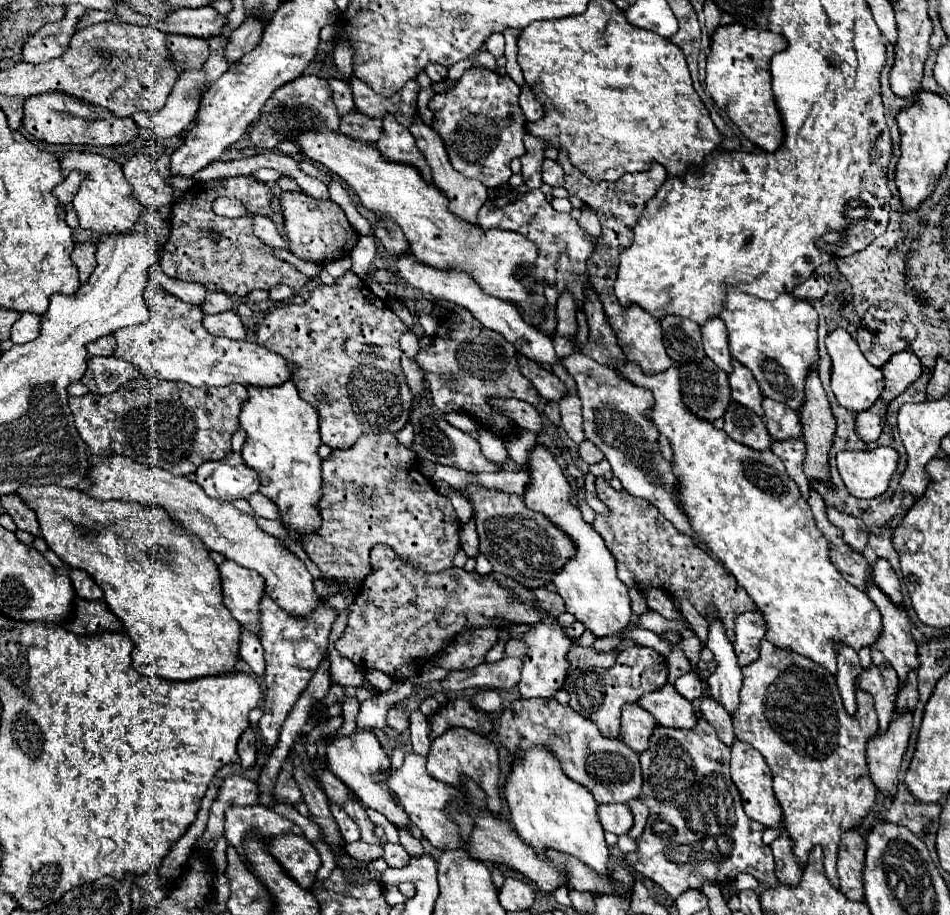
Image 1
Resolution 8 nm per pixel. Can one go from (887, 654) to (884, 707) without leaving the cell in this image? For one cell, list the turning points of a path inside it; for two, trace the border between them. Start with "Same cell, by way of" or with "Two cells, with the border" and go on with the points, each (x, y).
Two cells, with the border (873, 664), (879, 668), (887, 666), (889, 668), (892, 668), (898, 674), (901, 684)

